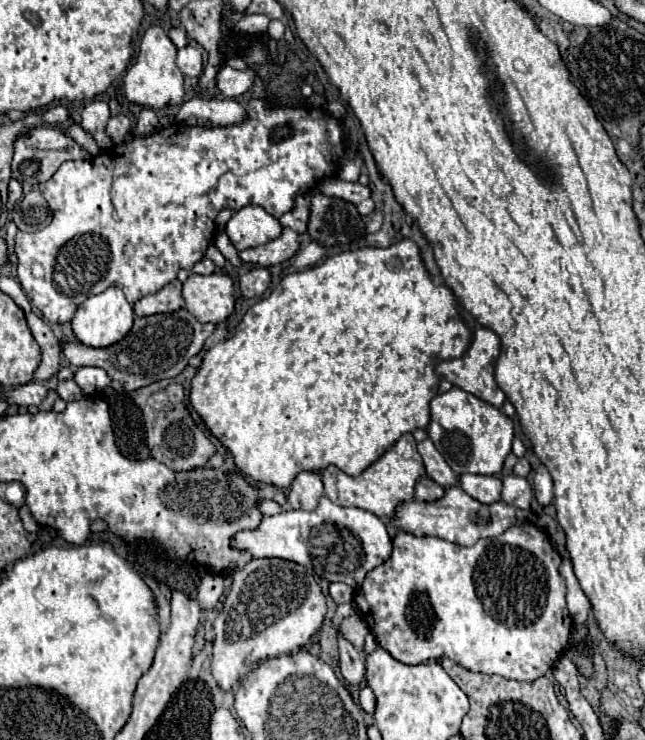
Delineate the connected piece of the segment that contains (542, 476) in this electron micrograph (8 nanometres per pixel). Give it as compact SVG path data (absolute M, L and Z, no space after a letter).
M538 466L538 470L536 470L532 482L534 482L536 500L538 500L540 508L544 510L546 506L552 504L552 498L554 498L554 494L552 494L552 478L550 478L548 470L546 470L544 466Z

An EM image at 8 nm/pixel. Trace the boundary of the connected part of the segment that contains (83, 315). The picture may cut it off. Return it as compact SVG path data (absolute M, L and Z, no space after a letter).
M108 288L102 294L90 296L86 302L82 302L78 306L74 318L70 320L70 324L72 324L76 338L82 344L94 346L94 348L104 348L104 346L110 346L110 344L122 340L122 336L126 336L126 332L132 328L132 320L134 320L134 310L126 302L122 290L120 288Z

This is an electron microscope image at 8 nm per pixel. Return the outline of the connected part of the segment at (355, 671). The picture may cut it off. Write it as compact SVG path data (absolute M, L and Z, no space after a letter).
M338 636L338 648L340 648L340 670L344 676L344 682L348 686L360 684L360 680L364 678L364 654L358 652L342 636Z

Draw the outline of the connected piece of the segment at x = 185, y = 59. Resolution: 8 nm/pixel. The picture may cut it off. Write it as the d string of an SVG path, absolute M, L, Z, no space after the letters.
M186 46L182 50L178 50L178 60L176 60L178 68L186 74L186 76L200 76L202 74L202 58L200 58L200 50L194 46Z

